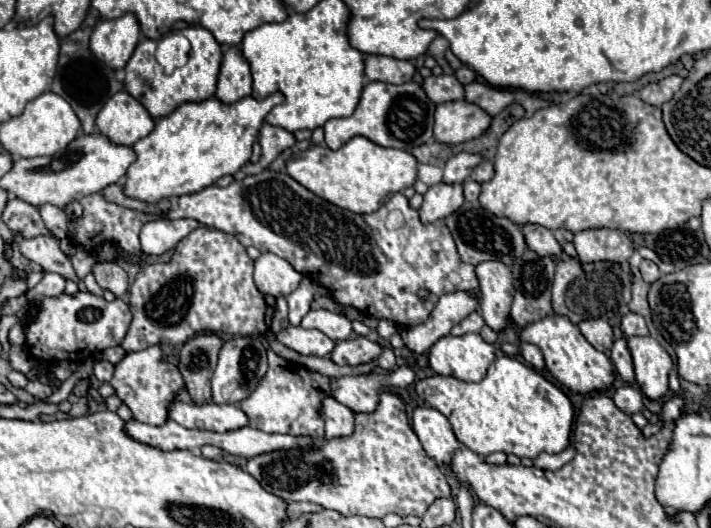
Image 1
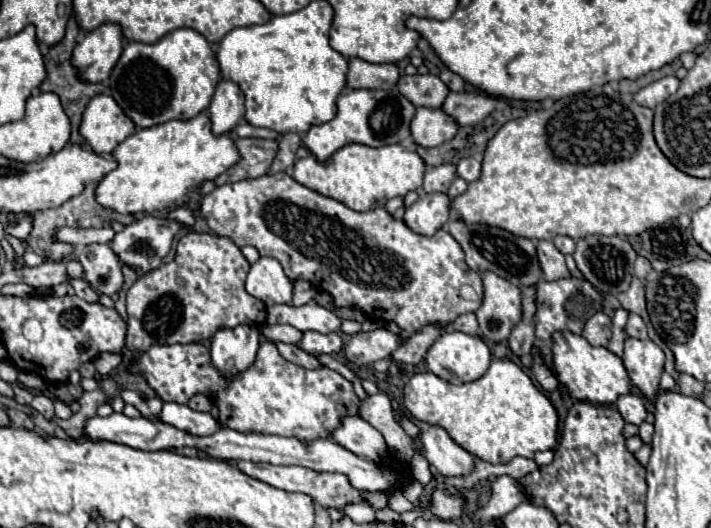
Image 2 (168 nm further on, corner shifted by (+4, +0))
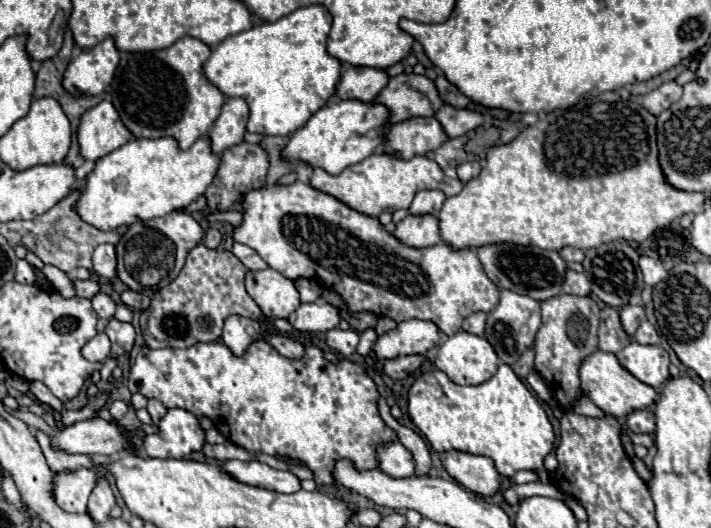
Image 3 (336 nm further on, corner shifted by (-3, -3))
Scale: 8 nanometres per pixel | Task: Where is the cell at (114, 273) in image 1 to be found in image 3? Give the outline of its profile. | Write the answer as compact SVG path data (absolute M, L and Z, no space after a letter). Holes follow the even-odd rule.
M99 244L93 252L93 270L113 282L117 278L117 254L115 254L115 246L111 244Z

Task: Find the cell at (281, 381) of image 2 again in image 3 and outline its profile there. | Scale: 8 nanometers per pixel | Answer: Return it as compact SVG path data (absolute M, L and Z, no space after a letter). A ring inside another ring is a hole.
M255 340L255 342L247 348L247 352L245 352L243 356L233 356L233 354L229 352L229 348L227 348L223 342L195 344L195 346L183 348L183 350L179 350L179 348L159 348L159 350L151 350L151 348L143 346L141 352L137 354L135 364L131 366L131 372L129 372L129 390L131 390L131 392L139 392L139 394L143 394L145 398L157 398L157 400L161 400L167 408L183 408L183 410L195 414L197 418L201 418L201 416L211 418L213 424L217 426L217 430L219 430L227 440L231 440L233 444L237 444L237 446L241 446L241 448L245 448L245 450L249 450L249 452L265 452L265 454L271 454L271 456L277 456L277 454L279 454L279 456L293 456L293 458L305 460L303 464L305 464L309 470L313 470L315 482L321 484L321 486L329 486L329 484L333 482L331 472L333 472L335 460L339 460L339 458L349 458L349 460L355 464L355 468L359 468L359 470L377 468L379 464L377 464L377 458L373 456L373 444L377 444L377 440L397 440L395 432L393 432L391 428L387 428L385 422L381 420L381 416L379 416L379 410L377 410L379 392L377 392L375 382L373 382L373 380L367 376L367 372L363 370L363 366L359 366L359 364L347 360L347 358L343 358L339 364L331 364L331 362L327 362L327 360L323 358L321 348L317 348L317 346L311 344L311 342L305 344L305 356L303 356L301 360L289 360L289 358L281 356L281 354L279 354L269 342L265 342L265 340Z

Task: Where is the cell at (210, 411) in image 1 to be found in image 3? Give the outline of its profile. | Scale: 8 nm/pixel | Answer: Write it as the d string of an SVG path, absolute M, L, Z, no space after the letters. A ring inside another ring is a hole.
M171 408L157 426L159 434L145 436L143 452L151 458L187 458L205 446L199 418L183 408Z

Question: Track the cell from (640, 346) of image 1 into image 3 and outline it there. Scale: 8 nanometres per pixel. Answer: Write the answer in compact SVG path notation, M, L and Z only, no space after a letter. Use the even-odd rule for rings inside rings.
M631 342L621 352L617 352L617 358L623 368L653 388L659 388L669 380L669 354L661 346Z

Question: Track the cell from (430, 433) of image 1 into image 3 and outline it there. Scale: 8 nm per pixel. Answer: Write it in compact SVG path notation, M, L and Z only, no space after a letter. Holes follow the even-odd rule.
M449 450L441 454L443 466L451 478L455 478L467 490L481 496L493 496L499 490L501 478L487 456L475 456L469 452Z

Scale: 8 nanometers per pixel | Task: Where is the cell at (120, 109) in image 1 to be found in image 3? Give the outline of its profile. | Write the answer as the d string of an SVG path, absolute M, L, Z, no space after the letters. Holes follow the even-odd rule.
M107 100L89 108L81 116L77 140L85 160L99 160L133 138L129 128L121 122L115 106Z

